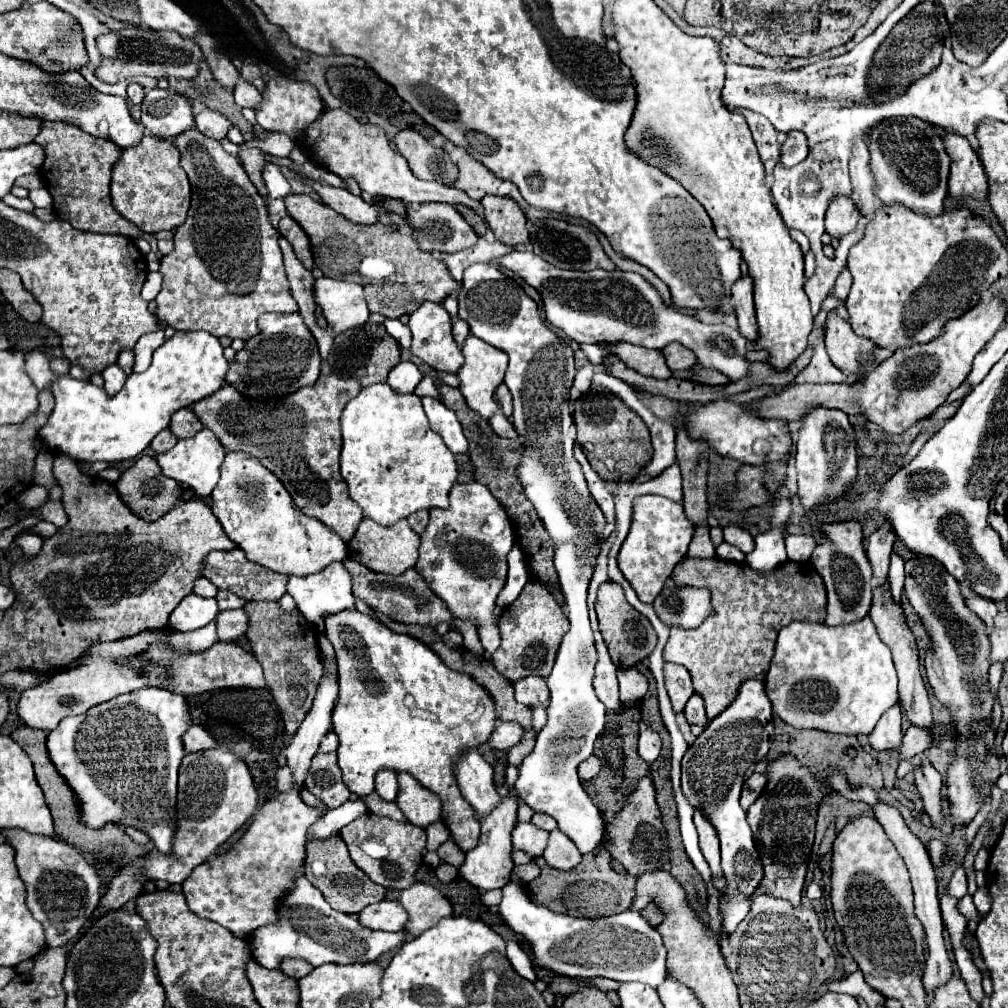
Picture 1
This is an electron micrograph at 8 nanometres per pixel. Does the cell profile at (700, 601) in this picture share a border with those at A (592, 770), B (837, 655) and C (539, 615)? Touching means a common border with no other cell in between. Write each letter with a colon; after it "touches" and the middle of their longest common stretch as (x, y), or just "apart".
A: apart
B: apart
C: apart

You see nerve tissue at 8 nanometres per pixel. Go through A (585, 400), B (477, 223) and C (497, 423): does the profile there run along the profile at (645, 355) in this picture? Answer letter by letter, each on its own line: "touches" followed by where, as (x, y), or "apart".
A: apart
B: apart
C: apart

